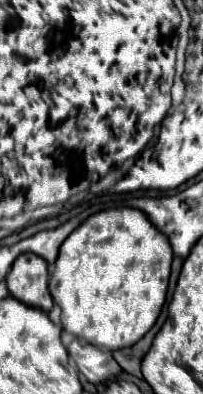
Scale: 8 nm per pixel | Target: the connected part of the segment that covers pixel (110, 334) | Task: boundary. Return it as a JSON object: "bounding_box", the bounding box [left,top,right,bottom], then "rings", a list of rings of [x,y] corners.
{"bounding_box":[50,209,172,351],"rings":[[[108,209],[88,217],[62,243],[50,275],[50,295],[62,309],[64,331],[106,351],[136,345],[162,311],[172,257],[168,239],[138,209]]]}

